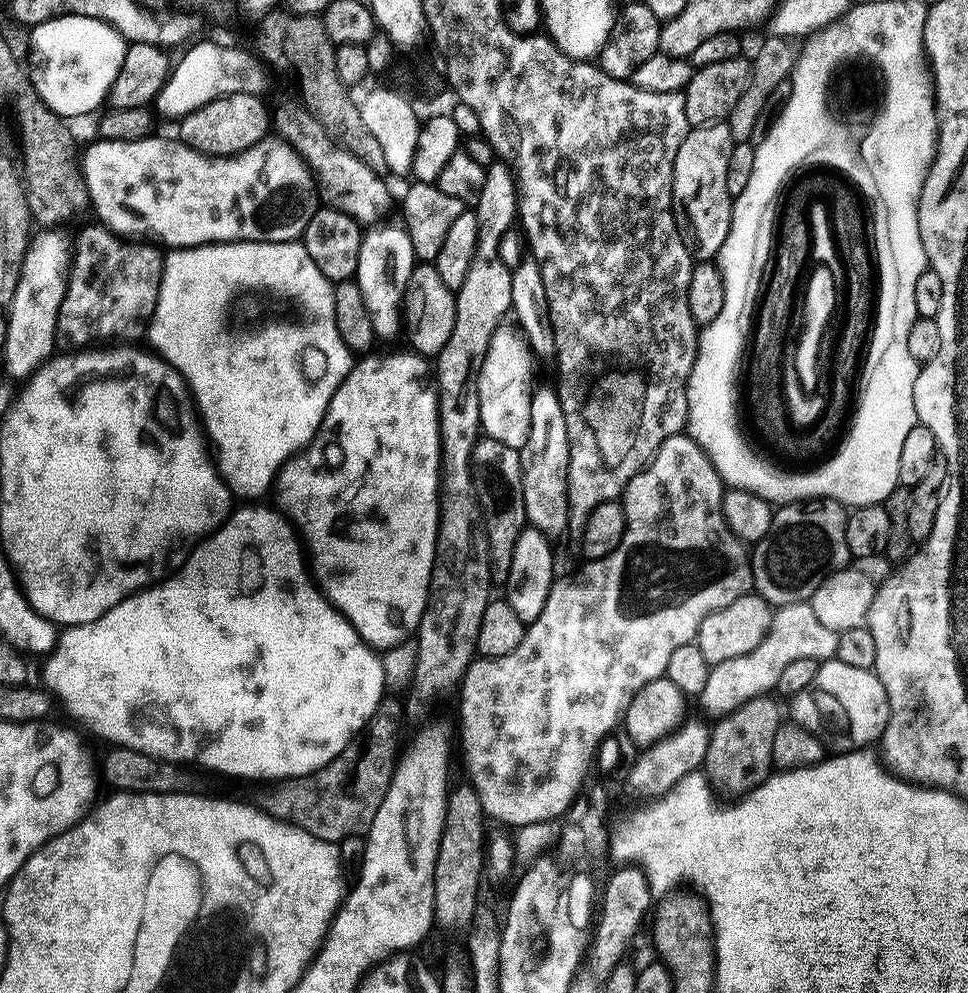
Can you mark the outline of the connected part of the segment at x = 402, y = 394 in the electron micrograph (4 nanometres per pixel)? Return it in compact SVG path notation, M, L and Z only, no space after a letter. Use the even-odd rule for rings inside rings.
M411 350L388 352L385 356L376 355L365 355L353 363L348 377L338 386L312 443L294 456L281 471L278 489L280 488L280 500L284 503L283 511L294 521L310 553L310 571L320 591L352 623L354 630L367 644L371 644L376 650L387 650L415 633L428 601L428 587L432 581L432 563L436 557L436 532L440 529L442 503L440 398L436 384L430 379L430 364L425 357Z

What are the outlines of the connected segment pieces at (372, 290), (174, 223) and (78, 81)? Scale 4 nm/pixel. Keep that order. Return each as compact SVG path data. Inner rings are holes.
M399 223L382 224L369 227L363 233L358 254L358 270L354 277L362 290L362 296L366 298L366 308L372 312L374 330L381 341L401 335L400 303L404 301L406 282L417 263L414 250L410 246L410 238L403 227Z
M153 134L147 140L97 139L95 143L85 150L84 161L78 164L88 188L91 211L100 215L99 223L103 227L128 238L153 236L161 240L156 242L169 244L167 247L172 250L233 242L286 244L303 237L318 207L315 187L311 183L300 184L300 156L282 142L275 142L265 152L264 146L259 144L229 158L206 156L179 139L163 140L159 134Z
M58 16L35 25L32 32L32 84L39 103L61 118L84 116L109 99L124 62L126 41L101 20Z

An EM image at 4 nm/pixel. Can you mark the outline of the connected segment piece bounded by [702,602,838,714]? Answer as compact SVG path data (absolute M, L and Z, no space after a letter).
M811 603L786 604L777 607L772 614L766 638L750 650L750 654L742 654L738 658L726 658L726 662L711 665L706 678L706 686L702 693L702 701L716 714L733 712L742 702L754 696L768 694L773 691L782 670L790 666L798 658L814 658L818 661L831 660L835 657L838 646L838 634L830 630L830 626L822 626L814 615Z

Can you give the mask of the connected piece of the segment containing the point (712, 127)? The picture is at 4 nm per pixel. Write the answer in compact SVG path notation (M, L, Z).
M727 123L707 124L688 131L674 158L672 207L693 257L700 262L719 257L722 242L732 229L734 198L727 192L726 176L733 145Z

